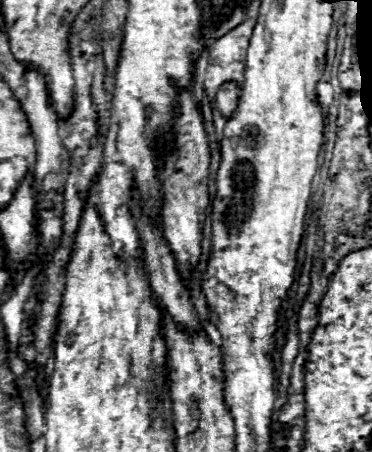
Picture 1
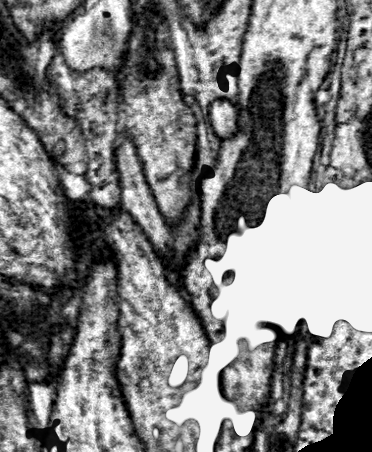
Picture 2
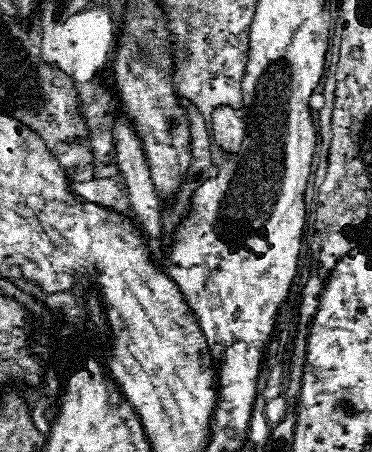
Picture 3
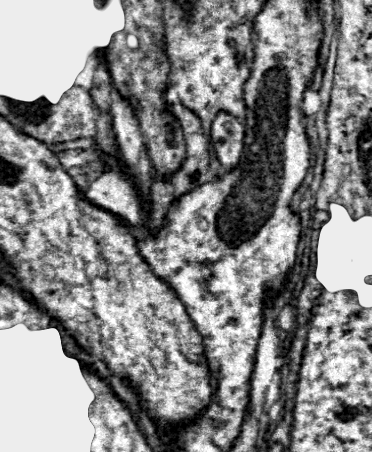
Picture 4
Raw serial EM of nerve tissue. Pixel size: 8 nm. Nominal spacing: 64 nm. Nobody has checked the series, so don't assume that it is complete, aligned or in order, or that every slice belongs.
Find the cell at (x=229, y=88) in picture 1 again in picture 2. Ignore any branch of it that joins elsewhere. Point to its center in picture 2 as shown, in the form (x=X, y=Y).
(x=223, y=114)

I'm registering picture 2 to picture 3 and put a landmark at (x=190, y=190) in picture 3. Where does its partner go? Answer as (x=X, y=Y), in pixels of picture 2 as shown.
(x=188, y=188)

